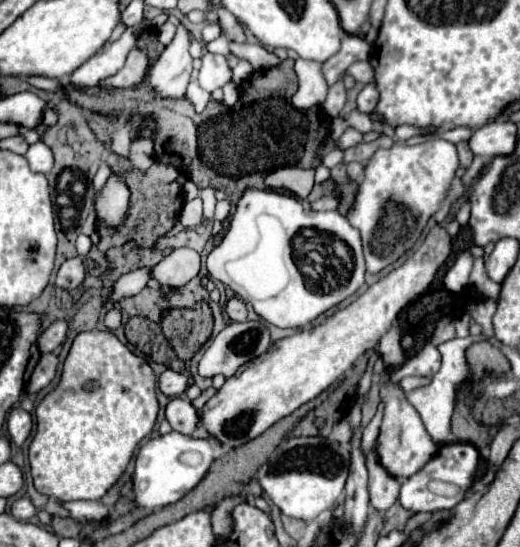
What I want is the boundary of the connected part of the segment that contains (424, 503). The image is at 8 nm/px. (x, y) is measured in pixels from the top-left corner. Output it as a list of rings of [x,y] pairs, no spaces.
[[[453,442],[453,444],[443,444],[437,454],[413,476],[409,476],[401,484],[401,494],[399,502],[403,508],[411,512],[437,512],[437,510],[451,510],[457,506],[469,488],[473,486],[473,478],[477,472],[479,464],[479,452],[473,444],[467,442]]]

